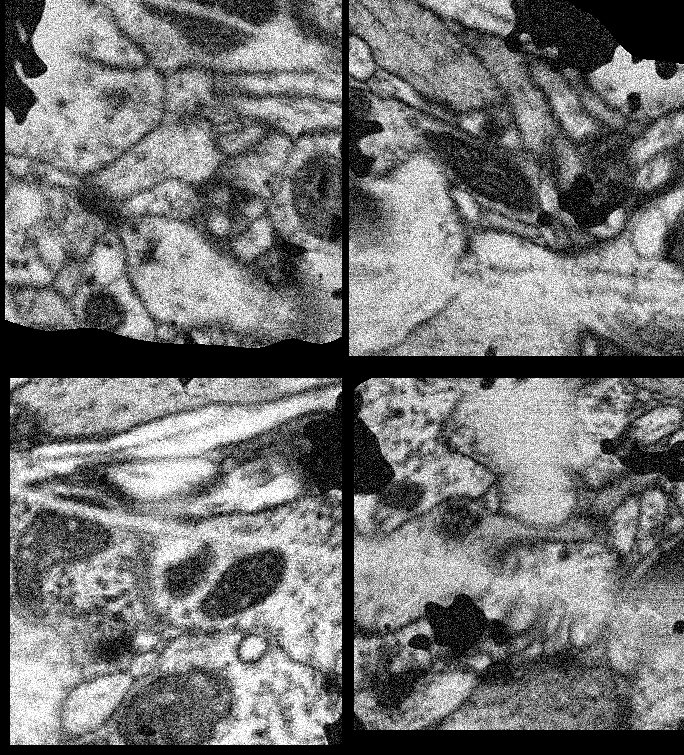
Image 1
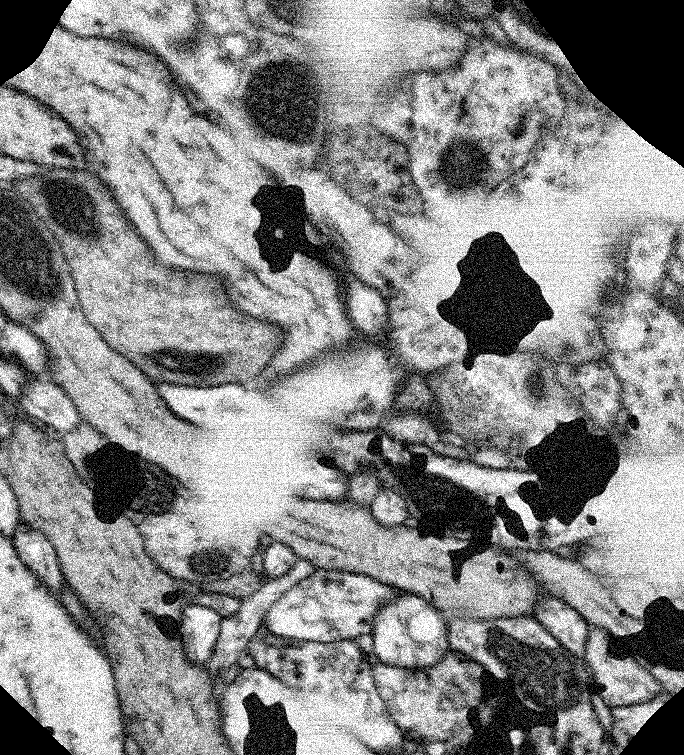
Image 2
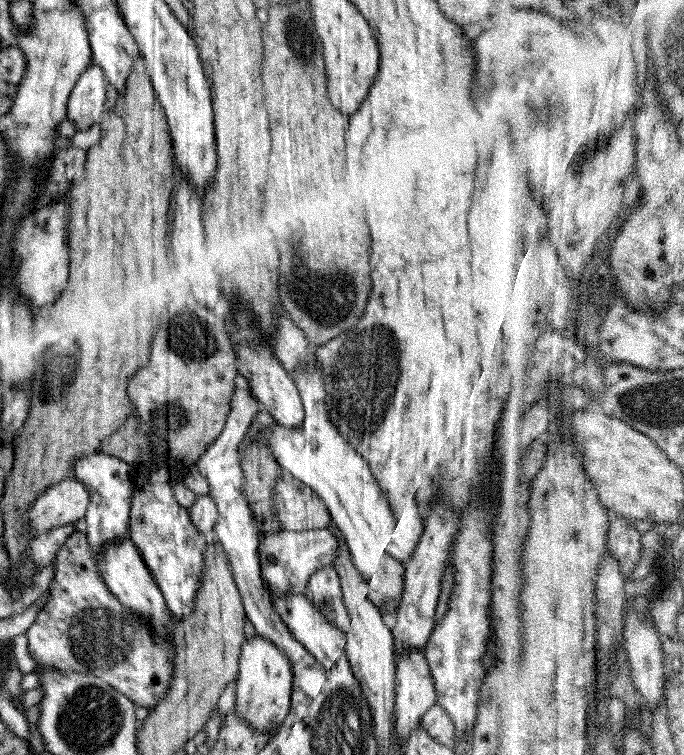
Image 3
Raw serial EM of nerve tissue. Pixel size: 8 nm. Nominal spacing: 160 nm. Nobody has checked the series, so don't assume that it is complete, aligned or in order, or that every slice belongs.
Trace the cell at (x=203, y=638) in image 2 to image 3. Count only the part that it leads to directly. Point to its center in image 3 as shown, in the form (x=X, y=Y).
(x=65, y=503)

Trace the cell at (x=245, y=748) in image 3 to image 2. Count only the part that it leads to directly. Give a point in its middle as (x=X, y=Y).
(x=429, y=705)

